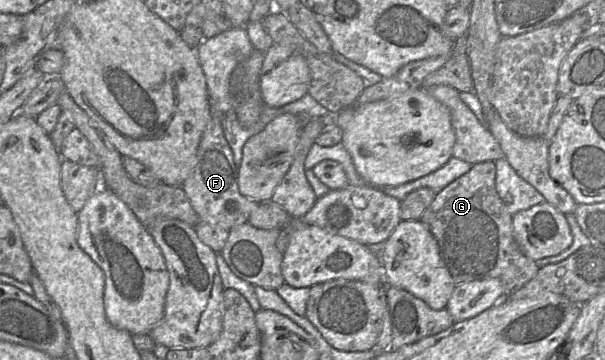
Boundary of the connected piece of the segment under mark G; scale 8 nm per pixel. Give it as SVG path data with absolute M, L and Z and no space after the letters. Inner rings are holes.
M495 163L473 164L464 175L439 191L420 221L435 238L441 260L455 285L474 280L499 279L505 295L524 286L538 271L536 262L520 250L513 231L512 215L495 190Z

